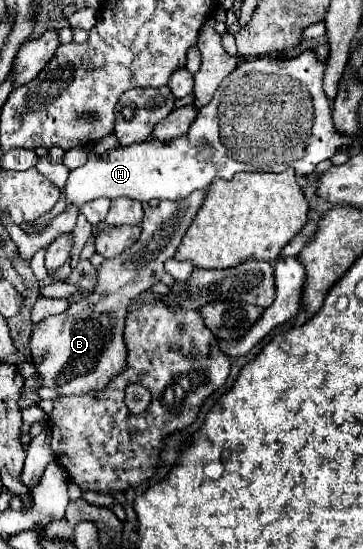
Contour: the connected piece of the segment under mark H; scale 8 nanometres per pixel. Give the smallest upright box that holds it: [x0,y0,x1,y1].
[62,49,344,209]

